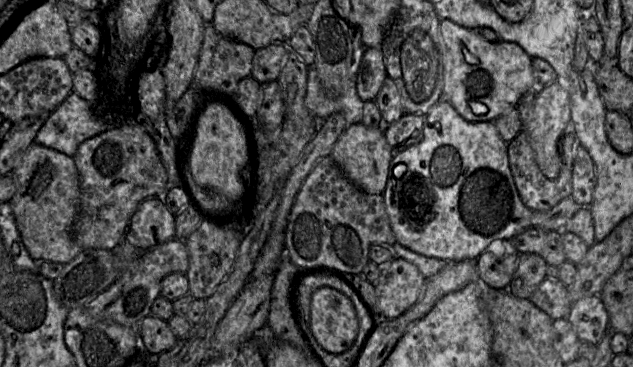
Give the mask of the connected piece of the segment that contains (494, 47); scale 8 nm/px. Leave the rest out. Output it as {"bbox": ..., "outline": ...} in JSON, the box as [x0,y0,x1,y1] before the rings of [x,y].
{"bbox":[439,19,535,121],"outline":[[[441,19],[439,32],[443,44],[443,98],[467,121],[494,121],[505,111],[516,107],[520,97],[534,87],[535,76],[531,57],[516,43],[490,42],[476,31],[464,28],[448,19]]]}

